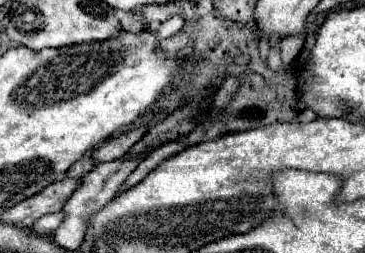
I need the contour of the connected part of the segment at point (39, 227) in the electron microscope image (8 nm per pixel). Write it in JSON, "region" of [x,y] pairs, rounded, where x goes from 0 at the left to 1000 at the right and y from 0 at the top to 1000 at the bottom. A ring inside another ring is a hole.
{"region":[[[159,838],[159,846],[132,846],[132,854],[115,854],[115,862],[88,893],[88,909],[93,909],[93,917],[110,917],[110,925],[137,925],[137,917],[148,917],[170,877],[175,877],[175,846],[170,846],[170,838]]]}

